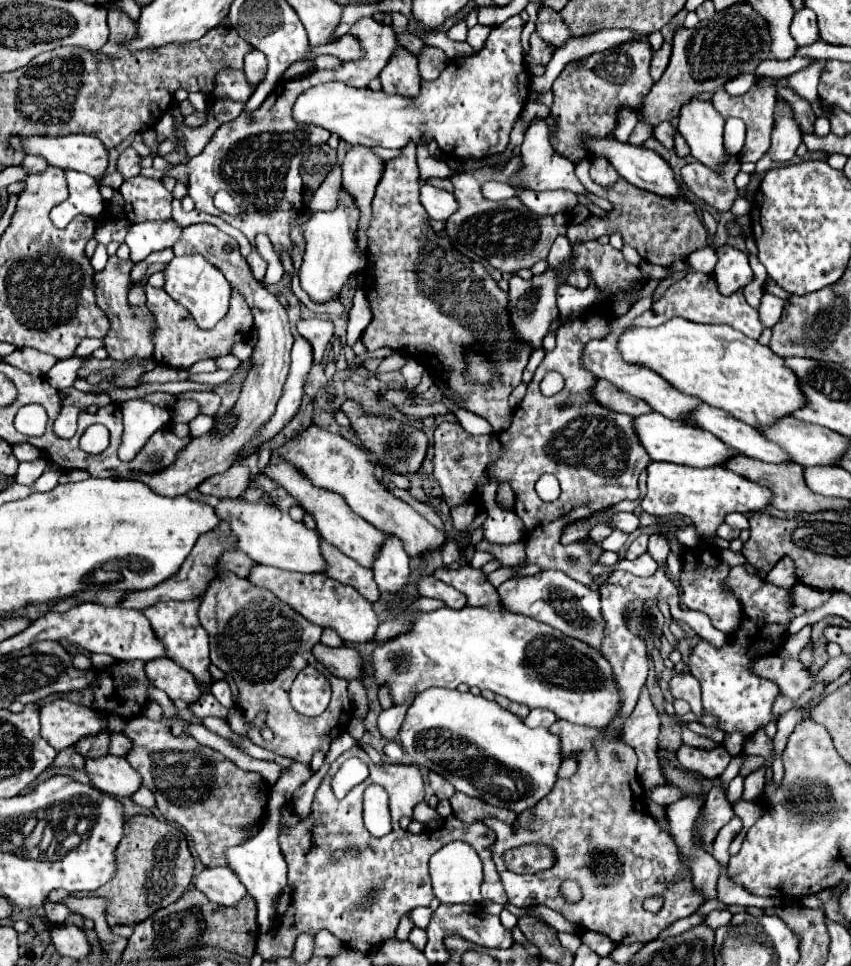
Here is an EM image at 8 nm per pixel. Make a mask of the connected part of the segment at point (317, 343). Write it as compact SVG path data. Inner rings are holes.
M300 318L296 322L296 330L300 336L308 338L316 350L316 362L322 362L324 350L334 336L334 322L322 318Z

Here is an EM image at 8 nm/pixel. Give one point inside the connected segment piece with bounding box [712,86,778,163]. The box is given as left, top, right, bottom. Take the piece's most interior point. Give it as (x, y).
(756, 107)

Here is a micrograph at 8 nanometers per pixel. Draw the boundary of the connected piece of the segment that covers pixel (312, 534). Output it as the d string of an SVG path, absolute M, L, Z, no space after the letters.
M222 498L216 506L216 514L220 516L220 520L226 520L232 532L238 536L238 548L258 564L294 572L326 572L328 564L320 550L320 532L306 528L302 522L294 522L288 512L280 512L278 508L268 510L268 506L244 506L240 504L240 500Z

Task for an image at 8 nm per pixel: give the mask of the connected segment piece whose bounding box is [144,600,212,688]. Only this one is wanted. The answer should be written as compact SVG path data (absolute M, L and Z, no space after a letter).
M170 600L170 602L158 602L150 608L146 608L144 614L152 622L152 628L156 630L156 636L166 644L168 658L172 658L184 670L188 670L196 678L198 686L208 688L212 684L212 676L208 672L208 666L210 666L208 634L196 618L196 606L200 606L200 600L192 600L192 602L174 602L174 600Z

